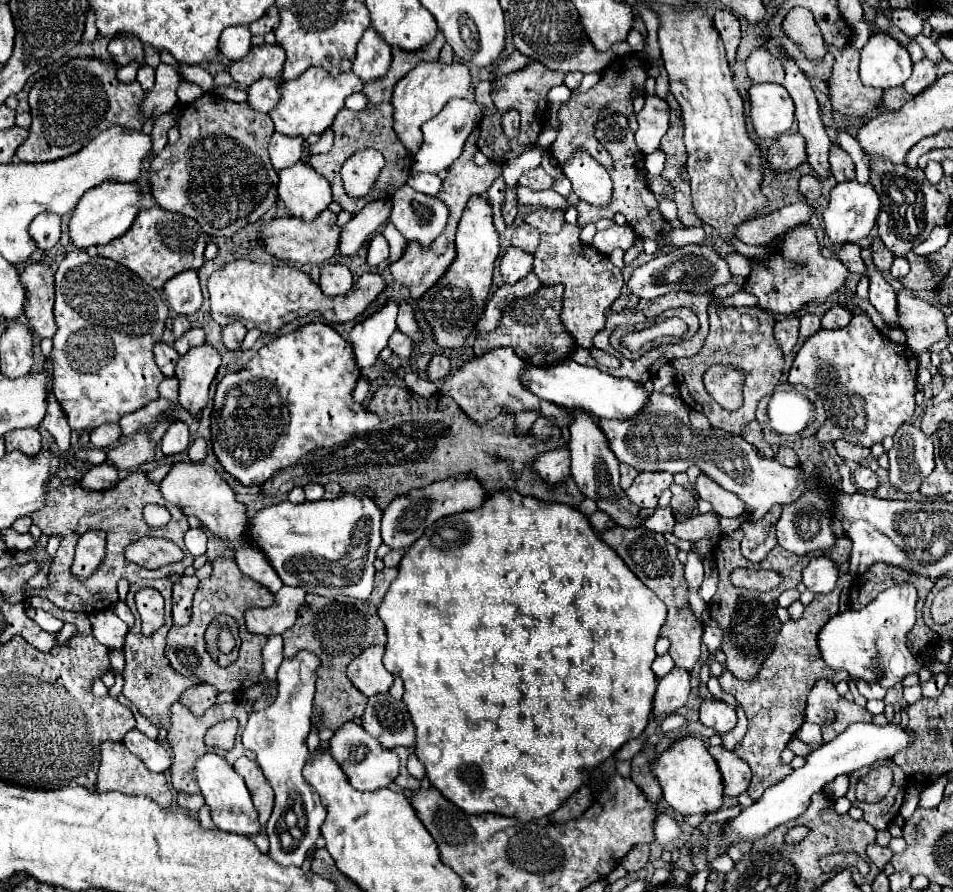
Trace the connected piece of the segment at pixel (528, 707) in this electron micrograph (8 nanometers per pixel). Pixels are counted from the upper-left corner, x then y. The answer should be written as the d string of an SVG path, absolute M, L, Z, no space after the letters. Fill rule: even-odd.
M498 491L484 503L484 509L438 519L402 557L398 577L378 605L378 615L388 631L384 667L404 681L404 703L416 729L414 753L426 767L430 783L466 813L496 813L524 823L546 817L586 785L596 767L610 759L626 741L636 739L648 725L658 685L650 665L656 657L654 645L660 627L664 625L664 603L626 567L612 547L596 537L588 519L574 507L538 501L516 491ZM432 747L440 751L436 763L430 757Z

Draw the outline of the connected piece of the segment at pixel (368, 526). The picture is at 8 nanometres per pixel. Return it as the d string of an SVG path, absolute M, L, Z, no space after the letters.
M348 493L332 501L320 499L300 505L282 501L258 511L256 517L250 519L250 539L266 553L284 585L332 599L348 595L366 601L374 585L372 563L376 549L382 545L380 519L382 511L372 499Z

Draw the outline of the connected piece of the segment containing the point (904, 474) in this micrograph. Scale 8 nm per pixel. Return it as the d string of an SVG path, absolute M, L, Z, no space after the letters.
M902 423L898 427L888 457L888 479L902 493L918 491L922 479L934 469L932 441L914 423Z

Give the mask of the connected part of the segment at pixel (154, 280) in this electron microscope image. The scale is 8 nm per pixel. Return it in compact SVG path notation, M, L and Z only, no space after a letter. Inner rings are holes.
M152 207L152 209L142 209L134 219L130 231L124 233L120 239L114 239L108 245L100 245L98 255L122 263L138 277L142 277L150 287L156 287L160 291L164 283L176 273L188 269L200 269L204 265L206 237L208 235L194 219L188 219L180 213L164 211L160 207Z

